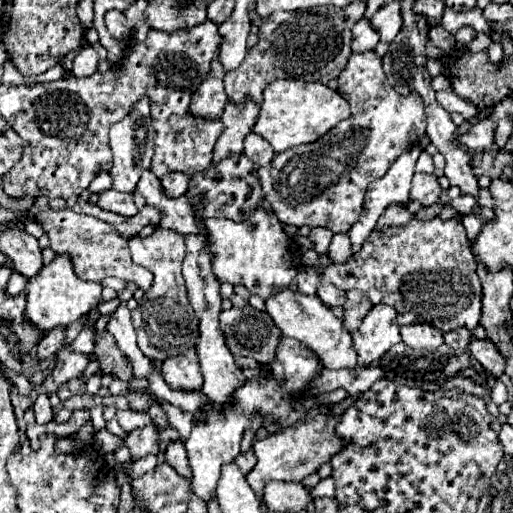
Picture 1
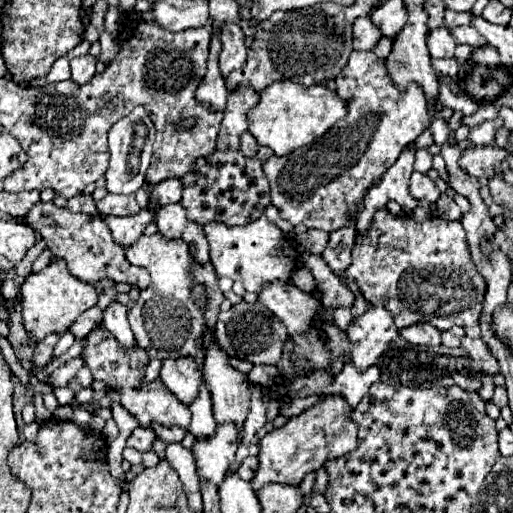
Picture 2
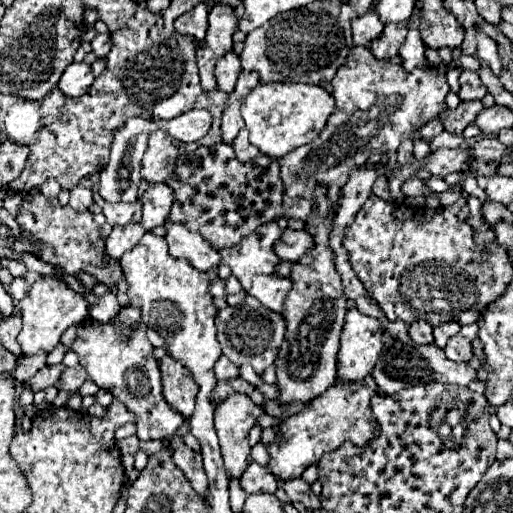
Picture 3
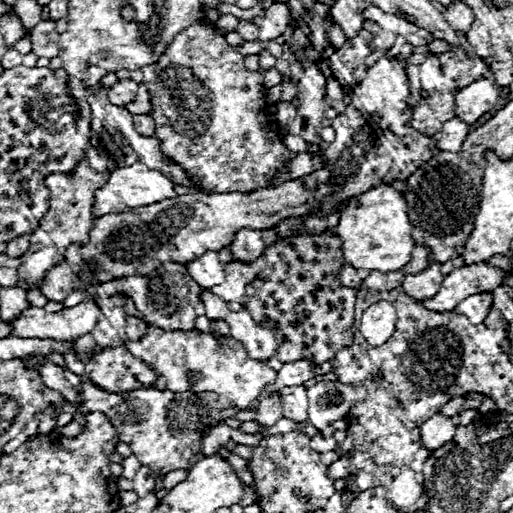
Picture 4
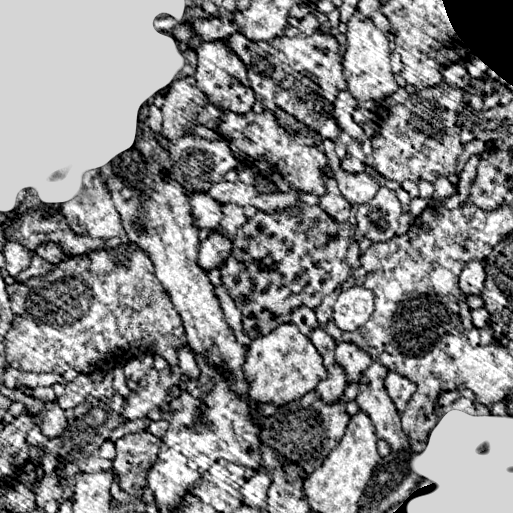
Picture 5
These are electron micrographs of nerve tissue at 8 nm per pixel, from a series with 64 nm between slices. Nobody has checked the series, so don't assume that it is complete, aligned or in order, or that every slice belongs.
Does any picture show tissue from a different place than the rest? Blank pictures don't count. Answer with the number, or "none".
none

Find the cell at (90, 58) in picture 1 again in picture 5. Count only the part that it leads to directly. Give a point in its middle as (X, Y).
(470, 279)

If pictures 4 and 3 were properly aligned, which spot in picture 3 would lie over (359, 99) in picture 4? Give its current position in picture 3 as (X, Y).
(415, 114)

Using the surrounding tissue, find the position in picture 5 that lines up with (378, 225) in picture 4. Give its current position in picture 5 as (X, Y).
(276, 371)

